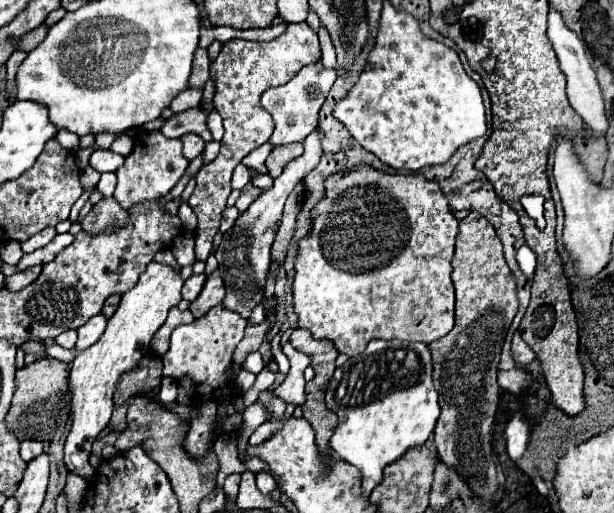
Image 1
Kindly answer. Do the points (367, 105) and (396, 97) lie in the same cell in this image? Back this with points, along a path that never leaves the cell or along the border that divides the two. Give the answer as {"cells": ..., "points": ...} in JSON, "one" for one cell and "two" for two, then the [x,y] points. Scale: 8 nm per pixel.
{"cells":"one","points":[[378,107],[387,95]]}

